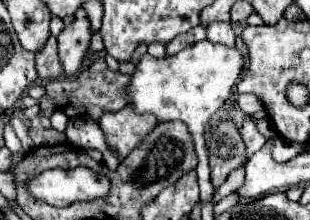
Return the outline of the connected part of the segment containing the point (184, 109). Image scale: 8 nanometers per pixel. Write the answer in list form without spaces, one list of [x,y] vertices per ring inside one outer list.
[[[205,39],[185,47],[181,53],[171,57],[153,59],[149,53],[143,55],[135,75],[131,77],[127,93],[131,95],[135,113],[151,113],[159,121],[183,121],[193,137],[197,157],[203,161],[207,159],[207,147],[203,141],[205,123],[231,95],[231,89],[237,83],[243,67],[245,57],[237,47],[221,47]]]

